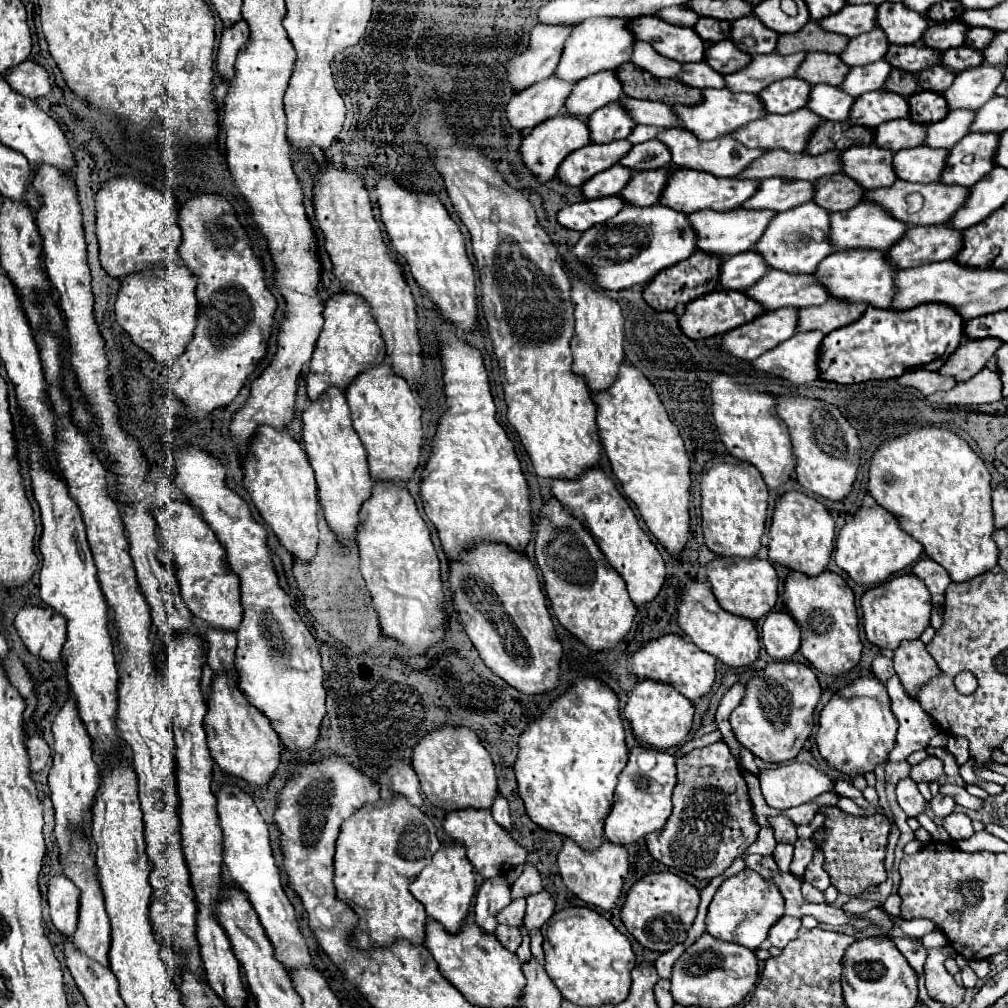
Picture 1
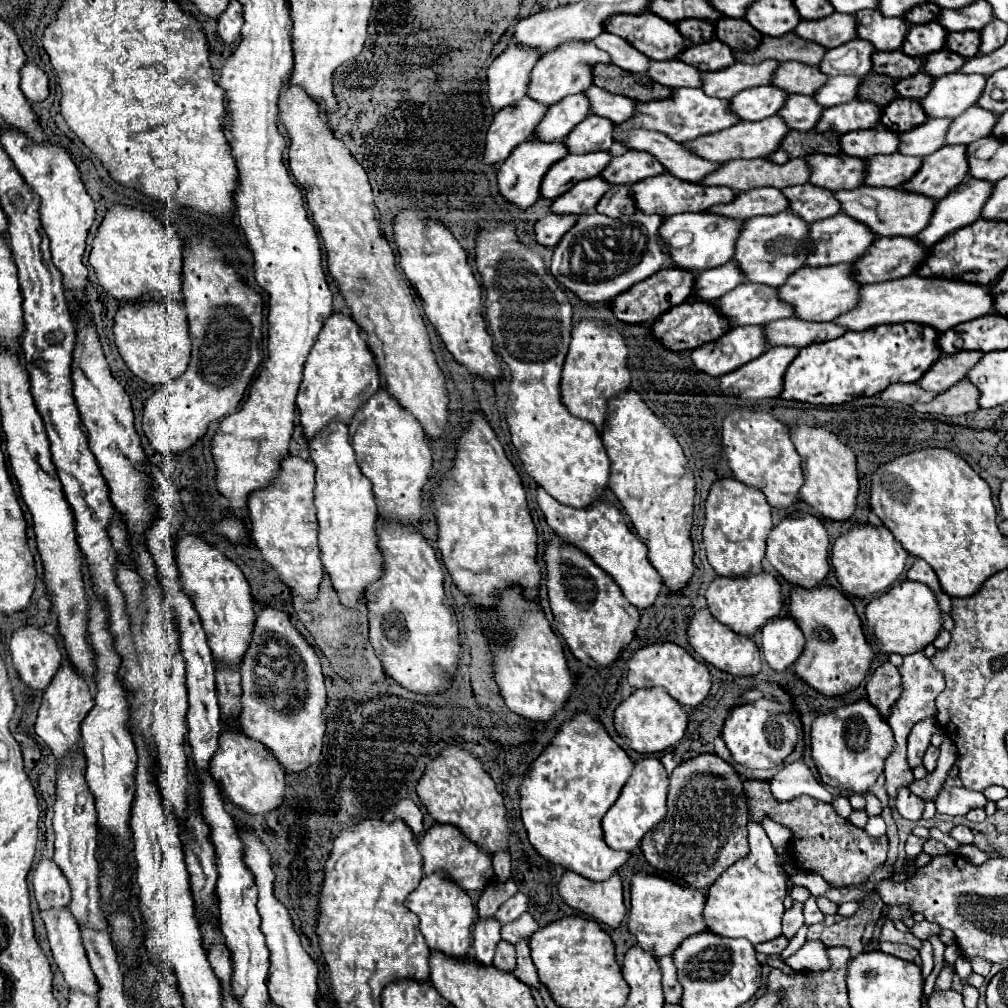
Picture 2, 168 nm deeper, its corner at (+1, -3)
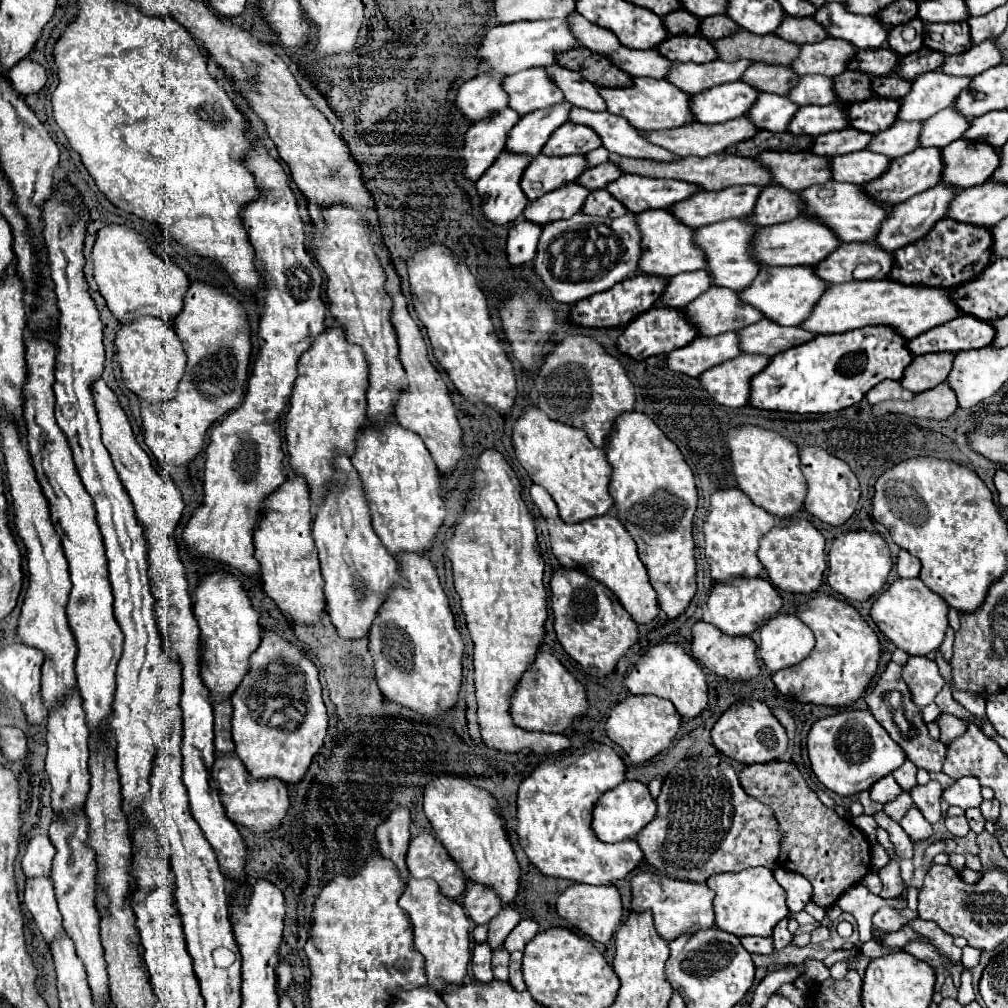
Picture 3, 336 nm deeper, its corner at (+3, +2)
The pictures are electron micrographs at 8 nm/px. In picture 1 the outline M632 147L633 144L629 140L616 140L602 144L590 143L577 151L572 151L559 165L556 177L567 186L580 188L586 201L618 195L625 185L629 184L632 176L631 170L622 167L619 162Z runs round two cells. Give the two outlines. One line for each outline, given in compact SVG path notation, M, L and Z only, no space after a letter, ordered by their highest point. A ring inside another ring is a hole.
M616 140L609 143L590 143L577 151L572 151L559 165L557 176L570 187L584 186L587 180L620 162L633 144L629 140Z
M620 163L613 165L608 170L597 173L580 187L583 199L591 201L618 195L629 184L631 176L631 170L622 167Z

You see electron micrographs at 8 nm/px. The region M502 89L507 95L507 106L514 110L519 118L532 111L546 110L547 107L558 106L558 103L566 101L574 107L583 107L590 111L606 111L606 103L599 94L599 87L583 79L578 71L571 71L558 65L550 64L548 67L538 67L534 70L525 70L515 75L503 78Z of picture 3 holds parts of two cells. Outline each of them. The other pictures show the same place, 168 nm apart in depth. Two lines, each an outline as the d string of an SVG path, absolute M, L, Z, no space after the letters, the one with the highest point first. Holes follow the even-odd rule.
M558 65L546 67L547 78L562 91L563 99L574 107L583 107L590 111L606 111L606 103L599 94L599 87L583 79L578 71L571 71Z
M545 67L525 70L503 78L502 89L507 95L507 106L519 118L532 111L546 110L547 107L563 103L563 94L547 78Z

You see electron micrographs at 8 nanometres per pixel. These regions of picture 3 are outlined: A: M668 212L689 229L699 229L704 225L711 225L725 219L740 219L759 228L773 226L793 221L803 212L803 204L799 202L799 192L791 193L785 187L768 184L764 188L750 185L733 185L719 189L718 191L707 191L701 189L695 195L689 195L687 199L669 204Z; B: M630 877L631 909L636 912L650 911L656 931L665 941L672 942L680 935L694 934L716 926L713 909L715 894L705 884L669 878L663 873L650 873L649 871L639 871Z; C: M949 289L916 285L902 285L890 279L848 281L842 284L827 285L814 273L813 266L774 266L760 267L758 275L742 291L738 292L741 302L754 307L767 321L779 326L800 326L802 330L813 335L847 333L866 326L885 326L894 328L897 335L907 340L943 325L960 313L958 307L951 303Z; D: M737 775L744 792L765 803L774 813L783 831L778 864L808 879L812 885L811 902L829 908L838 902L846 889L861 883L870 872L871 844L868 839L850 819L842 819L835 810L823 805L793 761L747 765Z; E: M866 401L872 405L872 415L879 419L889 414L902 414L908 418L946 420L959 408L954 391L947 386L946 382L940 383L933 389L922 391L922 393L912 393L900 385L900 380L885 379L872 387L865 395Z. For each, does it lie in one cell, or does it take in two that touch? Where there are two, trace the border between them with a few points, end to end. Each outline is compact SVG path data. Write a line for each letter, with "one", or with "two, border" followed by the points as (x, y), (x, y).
A: two, border (761, 188), (754, 201), (753, 208), (743, 218)
B: one
C: two, border (827, 285), (813, 305), (800, 325)
D: one
E: two, border (915, 394), (911, 399), (887, 399), (873, 406)

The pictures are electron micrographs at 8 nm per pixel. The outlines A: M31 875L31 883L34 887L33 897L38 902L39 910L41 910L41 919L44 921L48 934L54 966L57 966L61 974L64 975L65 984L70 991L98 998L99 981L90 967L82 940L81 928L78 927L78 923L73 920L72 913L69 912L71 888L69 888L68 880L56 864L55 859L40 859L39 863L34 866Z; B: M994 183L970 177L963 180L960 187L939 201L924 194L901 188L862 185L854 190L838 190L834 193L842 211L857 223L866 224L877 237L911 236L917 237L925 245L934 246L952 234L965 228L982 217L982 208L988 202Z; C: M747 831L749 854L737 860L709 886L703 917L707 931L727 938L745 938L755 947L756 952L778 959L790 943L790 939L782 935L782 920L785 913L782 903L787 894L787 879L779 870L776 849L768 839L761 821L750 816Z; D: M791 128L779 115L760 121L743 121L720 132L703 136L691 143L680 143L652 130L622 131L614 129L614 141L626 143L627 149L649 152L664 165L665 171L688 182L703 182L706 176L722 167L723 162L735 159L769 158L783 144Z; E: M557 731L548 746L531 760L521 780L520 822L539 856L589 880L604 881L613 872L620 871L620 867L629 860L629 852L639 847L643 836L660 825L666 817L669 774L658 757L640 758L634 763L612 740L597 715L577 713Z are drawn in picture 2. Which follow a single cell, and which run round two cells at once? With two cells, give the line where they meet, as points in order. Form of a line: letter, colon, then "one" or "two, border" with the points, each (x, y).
A: two, border (68, 908), (54, 910), (41, 911)
B: two, border (938, 201), (927, 225), (918, 237)
C: two, border (781, 935), (767, 940), (754, 946)
D: two, border (683, 145), (701, 157), (721, 163)
E: two, border (635, 763), (617, 798), (600, 822), (603, 840), (613, 849), (625, 850), (628, 853)

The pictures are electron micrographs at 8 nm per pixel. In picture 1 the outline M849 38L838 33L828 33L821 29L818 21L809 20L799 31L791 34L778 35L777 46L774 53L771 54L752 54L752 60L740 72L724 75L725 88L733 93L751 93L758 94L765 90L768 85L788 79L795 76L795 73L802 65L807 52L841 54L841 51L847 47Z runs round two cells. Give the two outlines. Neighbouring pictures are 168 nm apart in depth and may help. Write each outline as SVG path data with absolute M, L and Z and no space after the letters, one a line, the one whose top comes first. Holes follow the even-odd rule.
M809 20L799 31L778 35L775 53L791 55L793 53L823 52L841 54L847 47L849 38L838 33L828 33L821 29L818 21Z
M775 52L752 54L752 60L740 72L724 75L725 88L733 93L758 94L775 81L794 77L805 55L804 52L785 56Z

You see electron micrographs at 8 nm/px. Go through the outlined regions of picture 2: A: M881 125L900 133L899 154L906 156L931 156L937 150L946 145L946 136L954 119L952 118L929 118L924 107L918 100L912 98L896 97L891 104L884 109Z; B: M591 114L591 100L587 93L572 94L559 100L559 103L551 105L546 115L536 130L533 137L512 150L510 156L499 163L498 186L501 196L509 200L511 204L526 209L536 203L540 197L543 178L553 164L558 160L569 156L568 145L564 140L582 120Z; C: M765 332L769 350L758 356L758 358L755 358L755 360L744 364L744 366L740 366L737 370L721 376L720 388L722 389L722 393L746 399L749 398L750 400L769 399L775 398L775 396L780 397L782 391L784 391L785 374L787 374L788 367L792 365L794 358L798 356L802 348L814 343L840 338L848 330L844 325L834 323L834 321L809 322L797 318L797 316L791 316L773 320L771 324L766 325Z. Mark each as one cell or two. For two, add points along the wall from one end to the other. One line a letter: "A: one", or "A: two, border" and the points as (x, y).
A: two, border (929, 118), (924, 123), (900, 133)
B: two, border (533, 137), (535, 136), (549, 142), (563, 141)
C: two, border (769, 347), (773, 345), (796, 345), (801, 348)

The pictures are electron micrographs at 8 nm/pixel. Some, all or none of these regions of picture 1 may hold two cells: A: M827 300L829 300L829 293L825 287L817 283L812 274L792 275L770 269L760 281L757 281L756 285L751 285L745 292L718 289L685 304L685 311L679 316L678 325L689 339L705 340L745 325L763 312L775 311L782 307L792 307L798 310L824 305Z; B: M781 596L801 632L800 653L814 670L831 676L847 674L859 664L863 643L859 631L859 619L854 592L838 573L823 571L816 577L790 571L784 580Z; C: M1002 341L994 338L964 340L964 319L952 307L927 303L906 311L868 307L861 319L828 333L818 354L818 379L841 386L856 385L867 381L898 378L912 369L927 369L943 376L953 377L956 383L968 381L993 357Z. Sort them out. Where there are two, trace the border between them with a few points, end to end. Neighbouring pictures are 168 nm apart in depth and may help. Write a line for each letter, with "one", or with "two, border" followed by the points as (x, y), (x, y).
A: two, border (743, 292), (754, 299), (764, 311)
B: one
C: two, border (963, 340), (944, 361), (938, 371)

